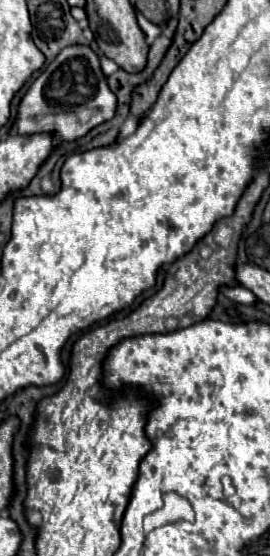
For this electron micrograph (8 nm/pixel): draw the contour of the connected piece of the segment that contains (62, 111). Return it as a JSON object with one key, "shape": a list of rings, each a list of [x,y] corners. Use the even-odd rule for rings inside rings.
{"shape":[[[73,44],[61,50],[57,58],[37,76],[19,104],[17,130],[19,134],[35,134],[53,130],[63,140],[85,136],[91,128],[115,116],[117,96],[107,84],[97,52],[85,44]]]}

